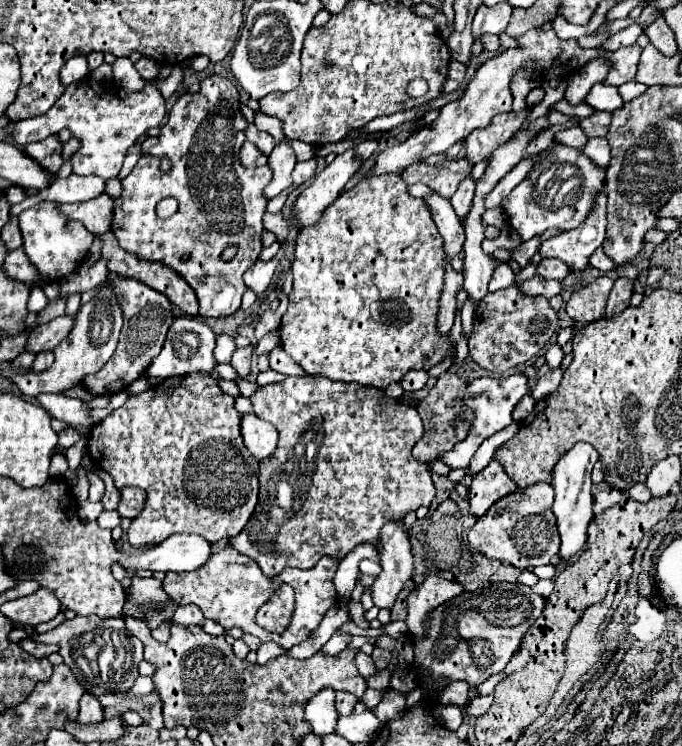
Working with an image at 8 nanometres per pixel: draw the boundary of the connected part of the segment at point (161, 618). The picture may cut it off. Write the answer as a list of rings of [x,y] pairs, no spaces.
[[[131,575],[131,585],[127,589],[125,607],[121,617],[137,617],[145,619],[151,629],[173,619],[173,611],[177,603],[165,593],[163,583],[155,577],[139,577]]]

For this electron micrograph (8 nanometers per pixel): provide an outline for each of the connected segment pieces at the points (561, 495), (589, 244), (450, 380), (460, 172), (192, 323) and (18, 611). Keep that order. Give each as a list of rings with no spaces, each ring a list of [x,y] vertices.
[[[577,443],[573,449],[569,449],[559,463],[555,465],[553,471],[553,489],[555,489],[555,503],[553,503],[553,513],[557,517],[559,525],[559,535],[561,535],[561,549],[559,549],[559,559],[569,561],[571,557],[577,555],[577,551],[585,545],[587,541],[587,527],[593,519],[593,495],[591,495],[591,471],[593,465],[597,463],[599,455],[593,447],[587,443]]]
[[[605,193],[597,195],[597,207],[587,217],[585,223],[581,223],[577,229],[563,231],[555,235],[553,239],[545,241],[539,247],[539,253],[543,257],[557,257],[563,263],[567,263],[573,271],[583,271],[589,265],[589,257],[599,249],[605,241],[605,209],[607,209],[607,197]]]
[[[443,373],[435,387],[429,391],[429,395],[421,401],[419,405],[419,415],[423,419],[425,425],[425,435],[423,439],[413,447],[413,457],[421,463],[431,463],[435,459],[439,459],[445,451],[451,451],[459,441],[465,439],[465,435],[469,435],[469,427],[473,423],[473,411],[469,411],[465,407],[465,387],[467,381],[463,381],[461,377],[457,377],[455,373]]]
[[[453,159],[443,161],[439,165],[425,165],[425,163],[413,163],[409,167],[409,185],[423,183],[431,187],[435,193],[451,199],[451,195],[457,191],[457,185],[471,173],[473,163],[467,159]]]
[[[179,317],[169,327],[165,345],[159,357],[153,359],[153,363],[149,365],[147,375],[157,377],[157,379],[167,379],[167,377],[187,375],[187,373],[211,373],[217,365],[217,359],[213,357],[213,349],[215,349],[215,333],[203,321]]]
[[[39,589],[33,595],[8,601],[1,605],[1,613],[13,623],[13,627],[39,625],[51,621],[61,611],[61,603],[53,597],[51,591]]]

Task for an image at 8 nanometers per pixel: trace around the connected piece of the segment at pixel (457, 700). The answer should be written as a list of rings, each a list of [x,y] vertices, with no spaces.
[[[453,681],[449,683],[443,693],[441,693],[441,703],[451,703],[451,705],[459,705],[465,707],[469,701],[469,685],[461,683],[461,681]]]

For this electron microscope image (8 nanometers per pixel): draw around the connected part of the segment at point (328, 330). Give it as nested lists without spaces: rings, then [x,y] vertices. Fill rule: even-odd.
[[[401,175],[361,179],[333,201],[315,225],[303,227],[297,237],[295,281],[289,293],[289,309],[279,327],[281,347],[309,375],[323,375],[333,381],[355,381],[377,389],[401,381],[411,369],[429,371],[451,351],[449,337],[437,333],[443,273],[443,239],[425,201],[407,193]]]

